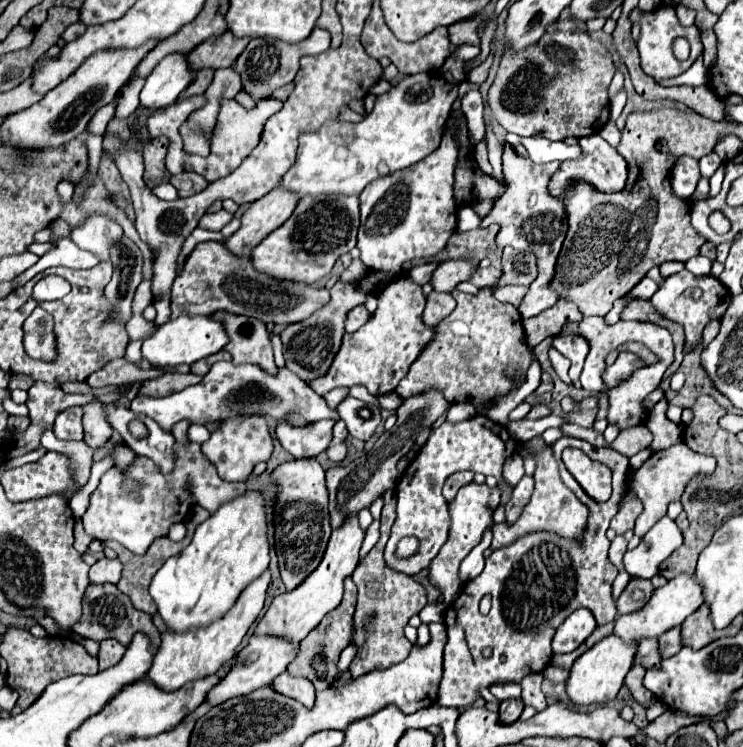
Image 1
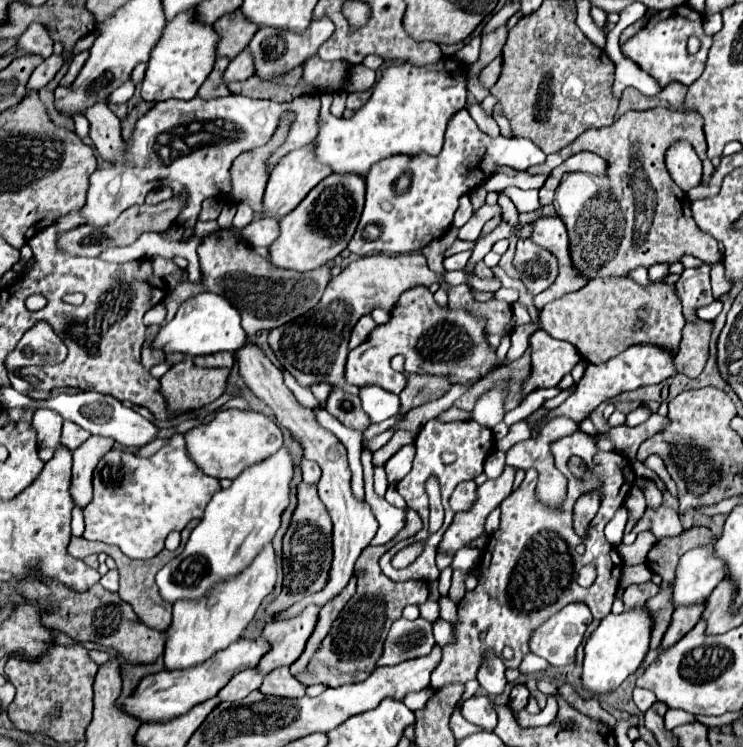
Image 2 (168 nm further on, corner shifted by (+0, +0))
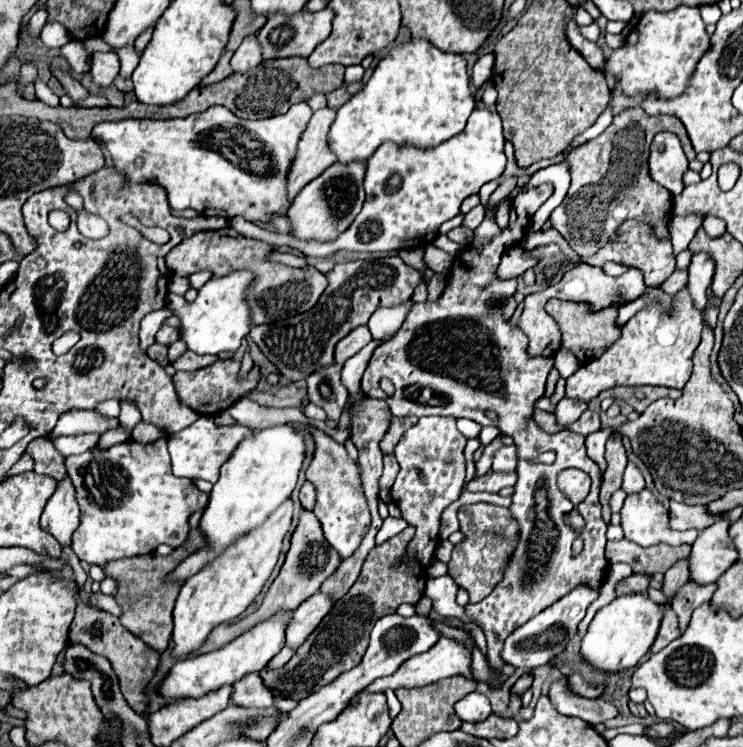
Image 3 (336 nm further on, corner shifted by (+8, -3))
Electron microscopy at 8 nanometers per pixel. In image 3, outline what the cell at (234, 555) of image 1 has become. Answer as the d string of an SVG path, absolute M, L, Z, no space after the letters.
M290 423L252 431L248 439L240 441L230 459L220 467L220 479L212 487L208 507L204 509L200 521L200 529L206 535L208 545L184 559L184 563L176 567L176 573L172 573L168 581L190 579L196 571L200 571L200 567L204 567L204 563L216 559L216 555L220 555L220 551L224 551L224 547L228 547L232 539L238 539L240 535L244 535L244 531L250 531L252 527L258 527L258 523L262 523L276 507L280 507L280 503L290 497L298 481L304 455L304 439Z

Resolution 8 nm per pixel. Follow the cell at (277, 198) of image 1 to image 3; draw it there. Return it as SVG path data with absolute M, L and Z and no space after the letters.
M324 107L316 111L298 143L298 157L288 175L288 197L294 199L298 191L318 177L324 169L336 163L336 155L328 147L328 131L336 119L336 111Z

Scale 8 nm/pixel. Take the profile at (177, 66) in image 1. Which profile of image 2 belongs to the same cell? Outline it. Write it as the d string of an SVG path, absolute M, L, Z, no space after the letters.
M192 12L176 16L172 24L166 24L160 44L156 44L156 48L152 50L142 82L142 98L150 102L162 102L170 98L194 98L216 60L216 42L218 36L212 28L204 28L204 24L192 24Z

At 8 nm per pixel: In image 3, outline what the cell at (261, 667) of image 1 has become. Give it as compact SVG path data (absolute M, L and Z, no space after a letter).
M316 593L310 599L306 599L296 611L286 627L286 645L292 649L298 649L302 641L320 625L322 617L332 609L334 599L324 593Z

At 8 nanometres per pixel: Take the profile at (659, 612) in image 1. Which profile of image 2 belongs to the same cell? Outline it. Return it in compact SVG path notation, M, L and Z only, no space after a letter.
M712 544L686 552L676 568L672 582L672 604L694 606L702 604L712 590L724 580L724 564L712 556Z

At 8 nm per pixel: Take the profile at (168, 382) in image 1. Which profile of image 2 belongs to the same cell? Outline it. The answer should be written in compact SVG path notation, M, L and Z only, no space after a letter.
M188 356L160 378L160 392L172 412L200 410L222 396L230 370L196 368Z

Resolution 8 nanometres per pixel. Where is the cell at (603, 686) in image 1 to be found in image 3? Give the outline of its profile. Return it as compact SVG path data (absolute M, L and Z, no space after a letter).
M632 593L632 595L616 597L610 605L602 607L594 615L594 619L582 639L584 659L590 665L594 665L596 669L606 671L606 673L634 667L650 651L650 647L658 635L662 615L664 615L662 607L658 603L654 603L648 597L648 593Z

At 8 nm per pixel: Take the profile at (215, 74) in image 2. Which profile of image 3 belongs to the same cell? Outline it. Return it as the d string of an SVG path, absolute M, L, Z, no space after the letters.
M226 51L226 53L222 55L222 59L218 61L218 65L214 67L214 71L212 71L208 77L202 79L202 85L212 85L212 83L218 83L218 81L226 79L228 75L232 75L234 71L232 71L232 67L230 67L230 57L232 57L232 51Z

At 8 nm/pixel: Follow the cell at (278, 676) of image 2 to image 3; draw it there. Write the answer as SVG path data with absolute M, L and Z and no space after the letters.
M250 673L244 679L240 679L234 685L234 691L230 695L230 703L238 707L256 707L256 709L266 709L272 707L274 697L272 693L264 687L262 679L258 673Z

